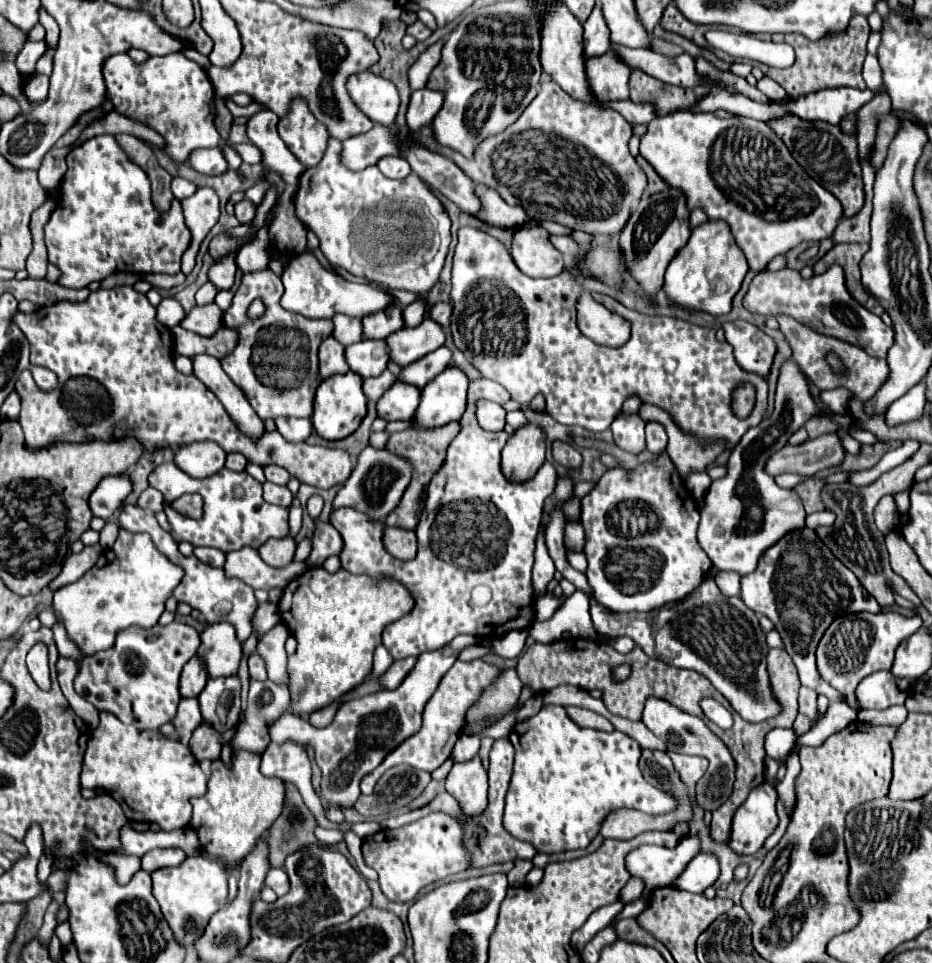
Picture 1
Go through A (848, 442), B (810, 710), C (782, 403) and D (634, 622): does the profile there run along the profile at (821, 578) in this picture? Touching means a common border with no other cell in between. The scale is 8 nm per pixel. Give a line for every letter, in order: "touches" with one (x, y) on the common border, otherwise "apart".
A: apart
B: touches (810, 688)
C: touches (770, 545)
D: touches (748, 606)

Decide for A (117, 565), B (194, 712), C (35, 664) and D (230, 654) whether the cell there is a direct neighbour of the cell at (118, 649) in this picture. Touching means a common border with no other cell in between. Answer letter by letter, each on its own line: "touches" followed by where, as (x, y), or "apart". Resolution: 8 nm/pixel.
A: touches (116, 635)
B: touches (176, 709)
C: apart
D: touches (199, 644)

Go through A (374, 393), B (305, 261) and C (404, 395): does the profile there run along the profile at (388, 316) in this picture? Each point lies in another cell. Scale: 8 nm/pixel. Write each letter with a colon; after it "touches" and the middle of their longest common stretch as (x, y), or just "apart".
A: apart
B: touches (377, 310)
C: apart

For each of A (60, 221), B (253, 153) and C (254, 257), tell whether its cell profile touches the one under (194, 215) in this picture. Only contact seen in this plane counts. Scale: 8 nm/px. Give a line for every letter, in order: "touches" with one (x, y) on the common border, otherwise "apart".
A: touches (190, 234)
B: apart
C: apart

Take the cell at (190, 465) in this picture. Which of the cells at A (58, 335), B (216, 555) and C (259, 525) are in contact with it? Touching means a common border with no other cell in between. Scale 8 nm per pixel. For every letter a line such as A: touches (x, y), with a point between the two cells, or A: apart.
A: touches (205, 441)
B: apart
C: touches (193, 476)

